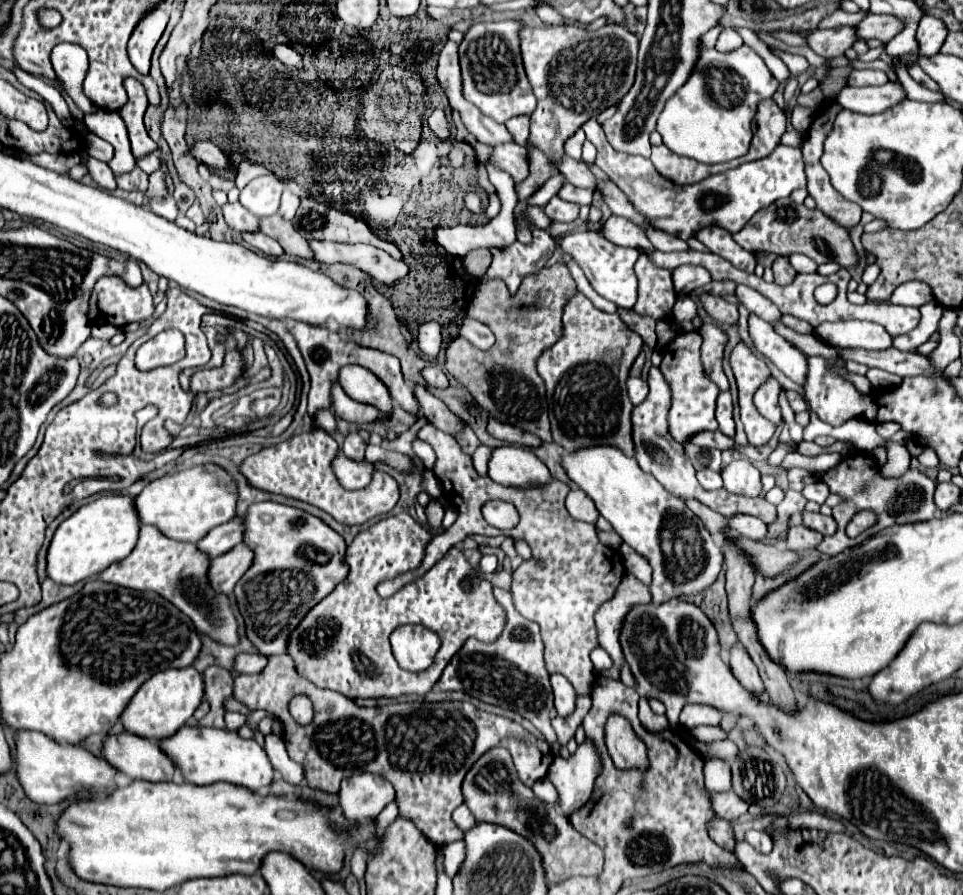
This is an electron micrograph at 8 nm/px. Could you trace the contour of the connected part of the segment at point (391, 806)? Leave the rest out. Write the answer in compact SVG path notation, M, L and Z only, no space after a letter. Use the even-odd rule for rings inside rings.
M395 800L389 803L377 817L377 827L384 831L399 816L399 810Z

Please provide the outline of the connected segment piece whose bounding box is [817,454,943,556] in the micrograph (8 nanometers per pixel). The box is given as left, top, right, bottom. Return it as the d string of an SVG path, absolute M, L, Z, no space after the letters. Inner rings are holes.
M849 454L837 466L827 470L821 476L821 480L827 484L831 493L843 498L843 502L833 508L833 518L837 522L837 532L833 536L823 538L821 546L817 548L819 552L823 552L827 556L837 556L845 548L853 548L853 546L861 544L863 540L867 540L869 536L875 536L879 530L889 528L893 524L925 522L925 520L933 520L933 518L943 516L943 512L933 502L933 492L935 492L937 482L931 480L929 476L925 476L923 472L919 472L917 468L909 468L899 478L885 478L877 470L873 470L871 466L865 466L861 472L855 474L855 454ZM861 510L873 510L877 514L877 522L871 528L867 528L863 534L859 534L857 538L849 538L845 534L845 526L855 516L855 512L861 512Z

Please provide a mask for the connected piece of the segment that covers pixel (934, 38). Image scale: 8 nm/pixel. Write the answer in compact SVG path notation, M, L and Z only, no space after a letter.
M923 16L919 22L919 30L917 30L917 42L919 42L917 54L931 56L939 52L939 48L945 42L945 36L947 36L947 28L943 20L935 16Z

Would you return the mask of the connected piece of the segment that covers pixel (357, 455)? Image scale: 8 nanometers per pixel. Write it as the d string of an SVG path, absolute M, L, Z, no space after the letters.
M357 432L345 436L343 450L345 450L345 456L347 456L347 458L351 458L351 460L363 460L365 448L367 448L367 442L365 442Z

